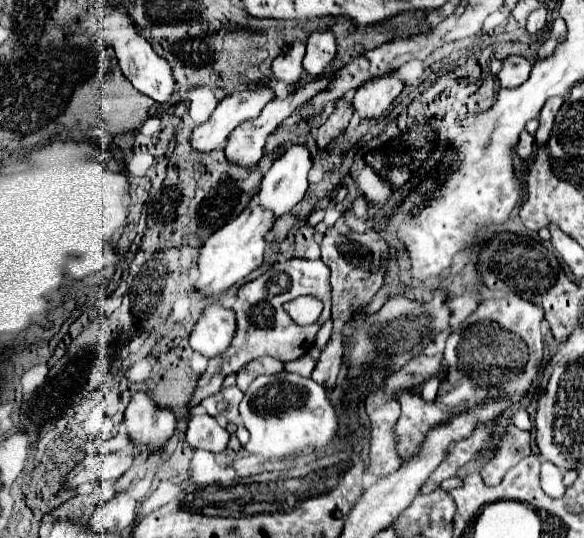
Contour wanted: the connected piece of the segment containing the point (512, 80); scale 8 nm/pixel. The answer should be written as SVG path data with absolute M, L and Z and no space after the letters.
M507 56L503 58L503 68L497 74L501 88L515 88L529 78L531 64L523 56Z

